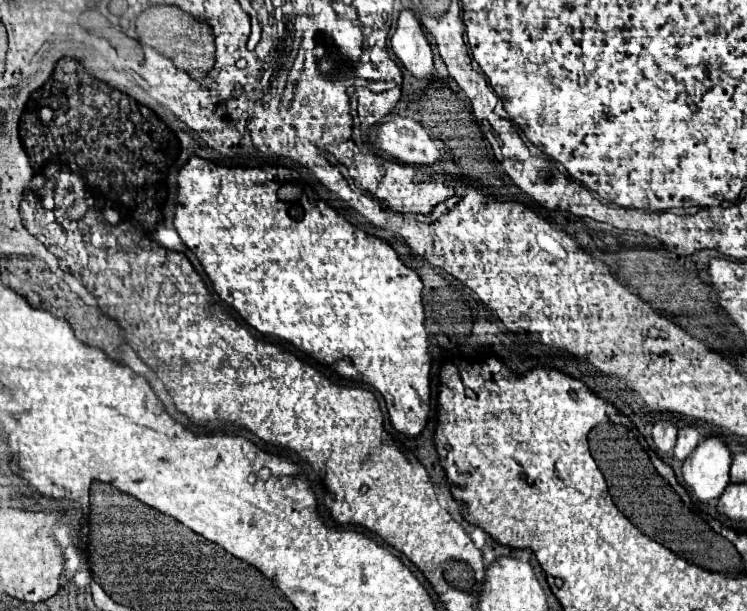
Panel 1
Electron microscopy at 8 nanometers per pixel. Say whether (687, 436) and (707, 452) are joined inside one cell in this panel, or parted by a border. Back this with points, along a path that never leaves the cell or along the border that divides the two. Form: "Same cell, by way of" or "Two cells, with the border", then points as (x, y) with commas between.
Two cells, with the border (683, 462), (688, 458), (688, 455), (691, 455), (692, 451), (695, 451), (695, 448), (699, 446), (703, 437)

